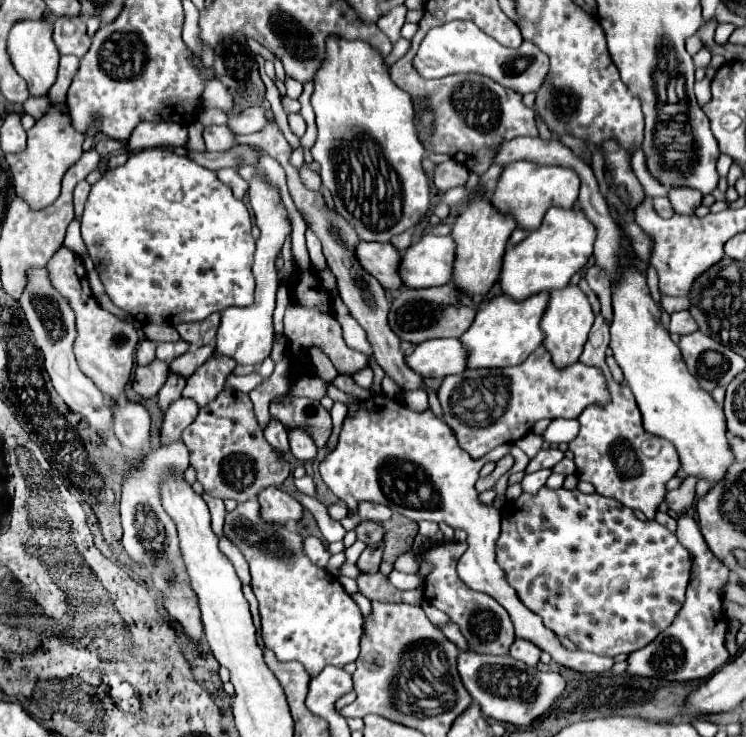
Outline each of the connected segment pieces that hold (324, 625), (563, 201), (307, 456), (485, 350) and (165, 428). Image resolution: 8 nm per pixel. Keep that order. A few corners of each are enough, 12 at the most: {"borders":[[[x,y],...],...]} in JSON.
{"borders":[[[226,513],[262,641],[312,677],[358,659],[360,607],[304,539]],[[516,161],[492,203],[524,229],[554,205],[570,207],[580,177],[570,167]],[[304,429],[290,431],[290,451],[302,463],[316,459]],[[550,293],[500,295],[460,339],[468,369],[526,361]],[[184,397],[170,405],[160,427],[160,443],[180,441],[198,407]]]}

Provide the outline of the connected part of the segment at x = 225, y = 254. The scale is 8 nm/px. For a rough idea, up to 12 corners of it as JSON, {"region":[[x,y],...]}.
{"region":[[168,149],[92,185],[82,239],[142,323],[252,305],[244,201]]}

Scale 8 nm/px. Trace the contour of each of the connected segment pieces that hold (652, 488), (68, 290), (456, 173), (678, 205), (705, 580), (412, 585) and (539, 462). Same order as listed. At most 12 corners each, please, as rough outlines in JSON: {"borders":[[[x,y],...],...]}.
{"borders":[[[594,319],[580,363],[610,391],[570,441],[576,477],[654,519],[680,459],[654,435],[606,365],[608,323]],[[66,247],[50,279],[76,313],[82,373],[116,405],[138,331],[98,305],[84,263]],[[454,159],[434,167],[438,191],[464,185],[468,169]],[[672,189],[668,199],[678,215],[702,205],[696,189]],[[694,515],[678,541],[694,559],[686,601],[628,673],[706,679],[730,659],[720,589],[730,569]],[[400,571],[390,573],[390,583],[398,589],[418,589],[422,579]],[[540,449],[530,459],[526,473],[552,469],[564,453]]]}

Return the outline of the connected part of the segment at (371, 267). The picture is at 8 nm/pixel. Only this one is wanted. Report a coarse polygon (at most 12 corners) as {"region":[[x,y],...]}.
{"region":[[392,243],[356,247],[362,267],[388,291],[402,287],[400,251]]}

